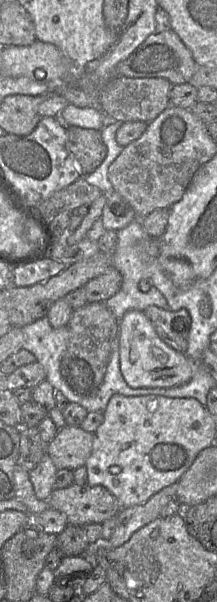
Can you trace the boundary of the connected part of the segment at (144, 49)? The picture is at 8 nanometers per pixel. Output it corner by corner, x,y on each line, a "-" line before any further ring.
172,30
150,34
126,59
115,68
115,77
164,78
172,85
188,83
197,68
191,51

